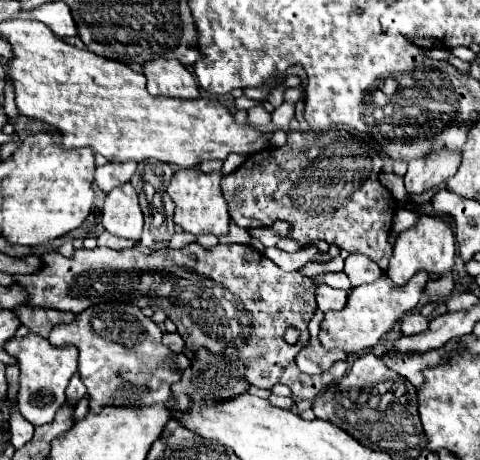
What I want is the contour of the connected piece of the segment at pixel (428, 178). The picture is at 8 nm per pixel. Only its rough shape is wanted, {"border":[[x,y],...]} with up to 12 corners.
{"border":[[451,151],[411,159],[407,195],[445,185],[461,157]]}

